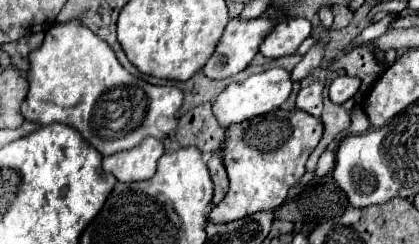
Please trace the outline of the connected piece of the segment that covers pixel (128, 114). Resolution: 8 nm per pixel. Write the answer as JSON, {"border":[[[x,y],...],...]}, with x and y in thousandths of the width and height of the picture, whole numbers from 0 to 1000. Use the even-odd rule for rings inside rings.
{"border":[[[186,86],[124,111],[124,143],[143,160],[143,193],[129,184],[129,209],[158,217],[119,225],[105,217],[110,193],[72,217],[72,373],[53,422],[53,471],[62,496],[91,496],[95,512],[119,512],[124,496],[158,504],[177,520],[210,586],[220,586],[220,602],[229,602],[248,643],[305,619],[358,553],[372,570],[396,561],[372,504],[382,480],[420,480],[439,422],[430,365],[358,348],[344,324],[320,316],[282,258],[263,184]]]}

